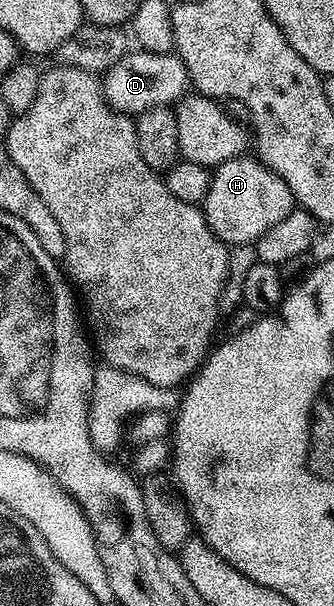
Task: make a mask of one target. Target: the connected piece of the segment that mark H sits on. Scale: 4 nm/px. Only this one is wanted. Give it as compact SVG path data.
M245 154L230 162L222 162L217 168L211 169L211 174L210 190L206 190L202 211L210 230L214 230L216 237L229 246L255 245L260 236L266 234L266 230L278 226L278 222L282 222L282 218L286 218L286 214L297 207L290 186L286 186L278 174L251 155Z

